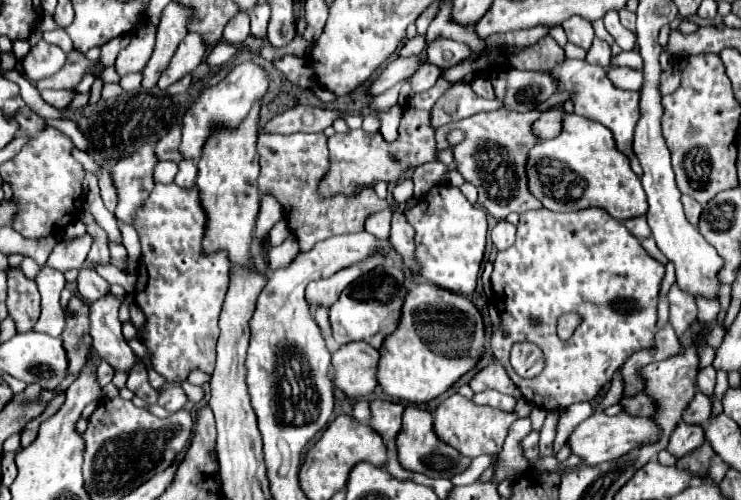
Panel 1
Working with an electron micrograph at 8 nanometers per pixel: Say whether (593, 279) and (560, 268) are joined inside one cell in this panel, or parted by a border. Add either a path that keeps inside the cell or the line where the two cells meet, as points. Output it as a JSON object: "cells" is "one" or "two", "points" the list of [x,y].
{"cells":"one","points":[[580,270]]}

